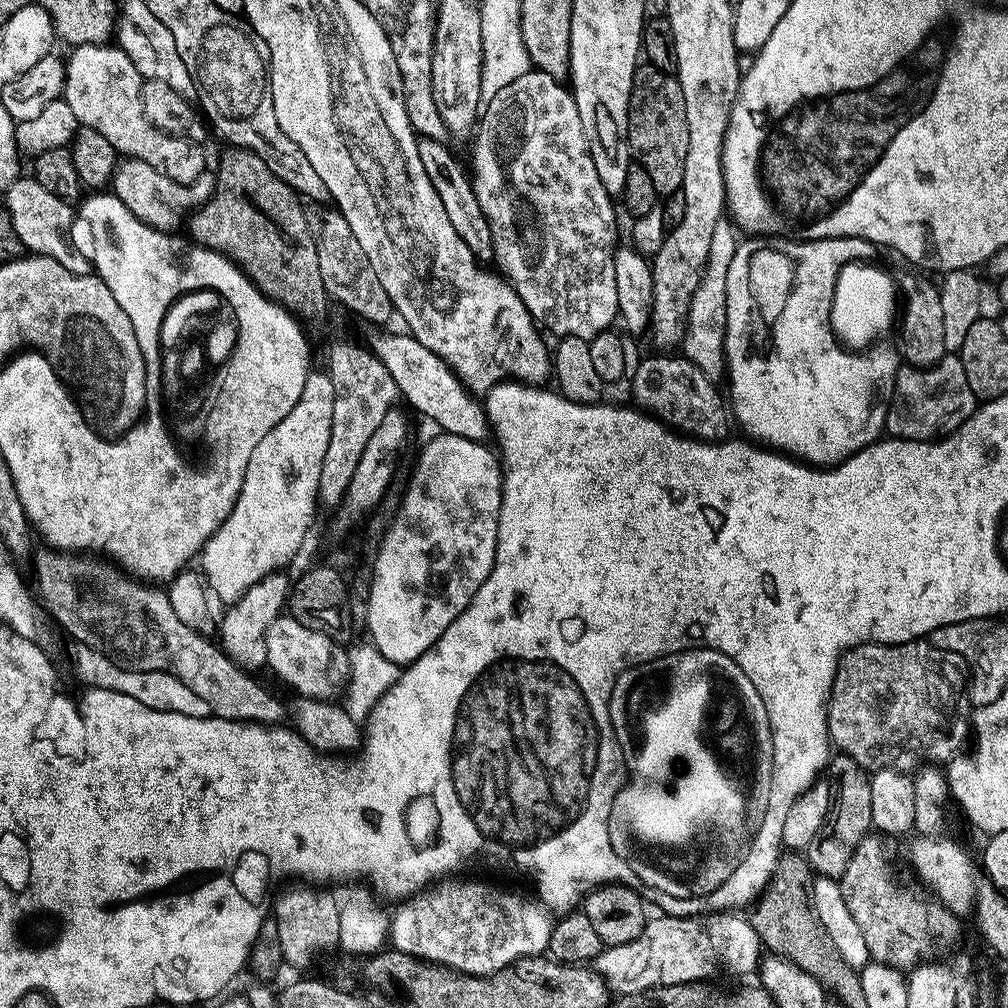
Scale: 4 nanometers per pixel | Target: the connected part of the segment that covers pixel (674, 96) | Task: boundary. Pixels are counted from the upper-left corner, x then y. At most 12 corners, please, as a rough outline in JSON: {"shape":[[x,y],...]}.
{"shape":[[647,62],[628,93],[631,159],[657,197],[683,189],[690,126],[675,75]]}

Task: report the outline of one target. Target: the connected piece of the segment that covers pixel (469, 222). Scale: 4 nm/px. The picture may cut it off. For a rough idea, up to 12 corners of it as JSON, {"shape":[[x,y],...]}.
{"shape":[[443,141],[419,158],[454,230],[482,262],[493,236],[471,177]]}

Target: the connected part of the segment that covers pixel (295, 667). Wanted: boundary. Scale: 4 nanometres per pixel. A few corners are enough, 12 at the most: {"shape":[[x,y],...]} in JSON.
{"shape":[[290,614],[267,628],[267,667],[300,696],[347,681],[347,649]]}

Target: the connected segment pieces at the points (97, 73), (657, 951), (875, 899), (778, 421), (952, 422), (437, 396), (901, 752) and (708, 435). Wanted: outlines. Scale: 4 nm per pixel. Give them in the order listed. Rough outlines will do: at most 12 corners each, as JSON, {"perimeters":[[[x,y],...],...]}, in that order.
{"perimeters":[[[78,44],[62,98],[77,125],[174,182],[206,171],[197,141],[146,118],[121,48]],[[657,915],[594,961],[609,993],[757,971],[747,915]],[[883,833],[838,883],[869,955],[910,970],[960,922],[899,882]],[[744,238],[726,278],[730,412],[801,462],[864,402],[826,334],[869,240]],[[959,355],[897,372],[886,432],[943,438],[978,397]],[[407,331],[370,351],[397,393],[440,432],[490,436],[483,403]],[[924,638],[836,665],[831,743],[908,770],[970,720],[966,672]],[[683,354],[631,369],[635,407],[697,440],[729,435],[718,387]]]}

